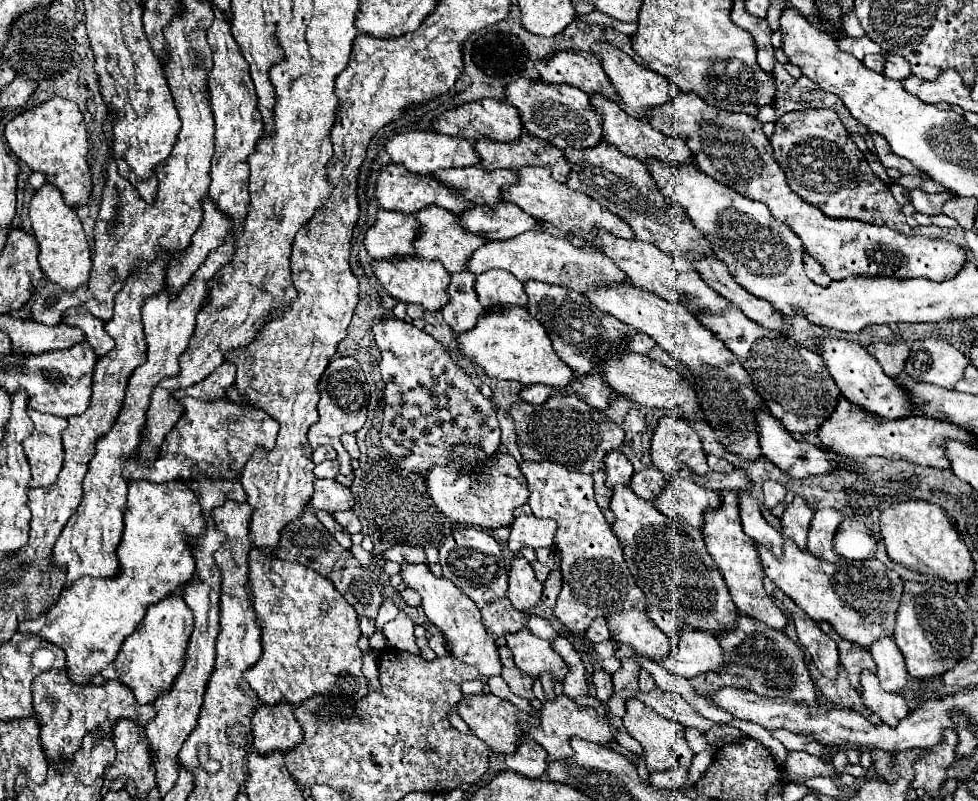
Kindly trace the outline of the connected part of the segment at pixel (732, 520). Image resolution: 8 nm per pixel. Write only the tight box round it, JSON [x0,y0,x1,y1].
[702,490,788,630]

